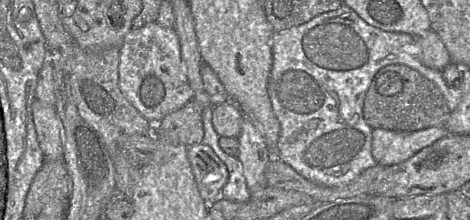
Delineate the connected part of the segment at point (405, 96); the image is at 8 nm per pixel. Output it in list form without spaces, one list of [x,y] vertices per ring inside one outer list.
[[[401,64],[381,68],[364,98],[363,117],[372,129],[417,131],[445,125],[450,114],[439,88],[417,70]]]

